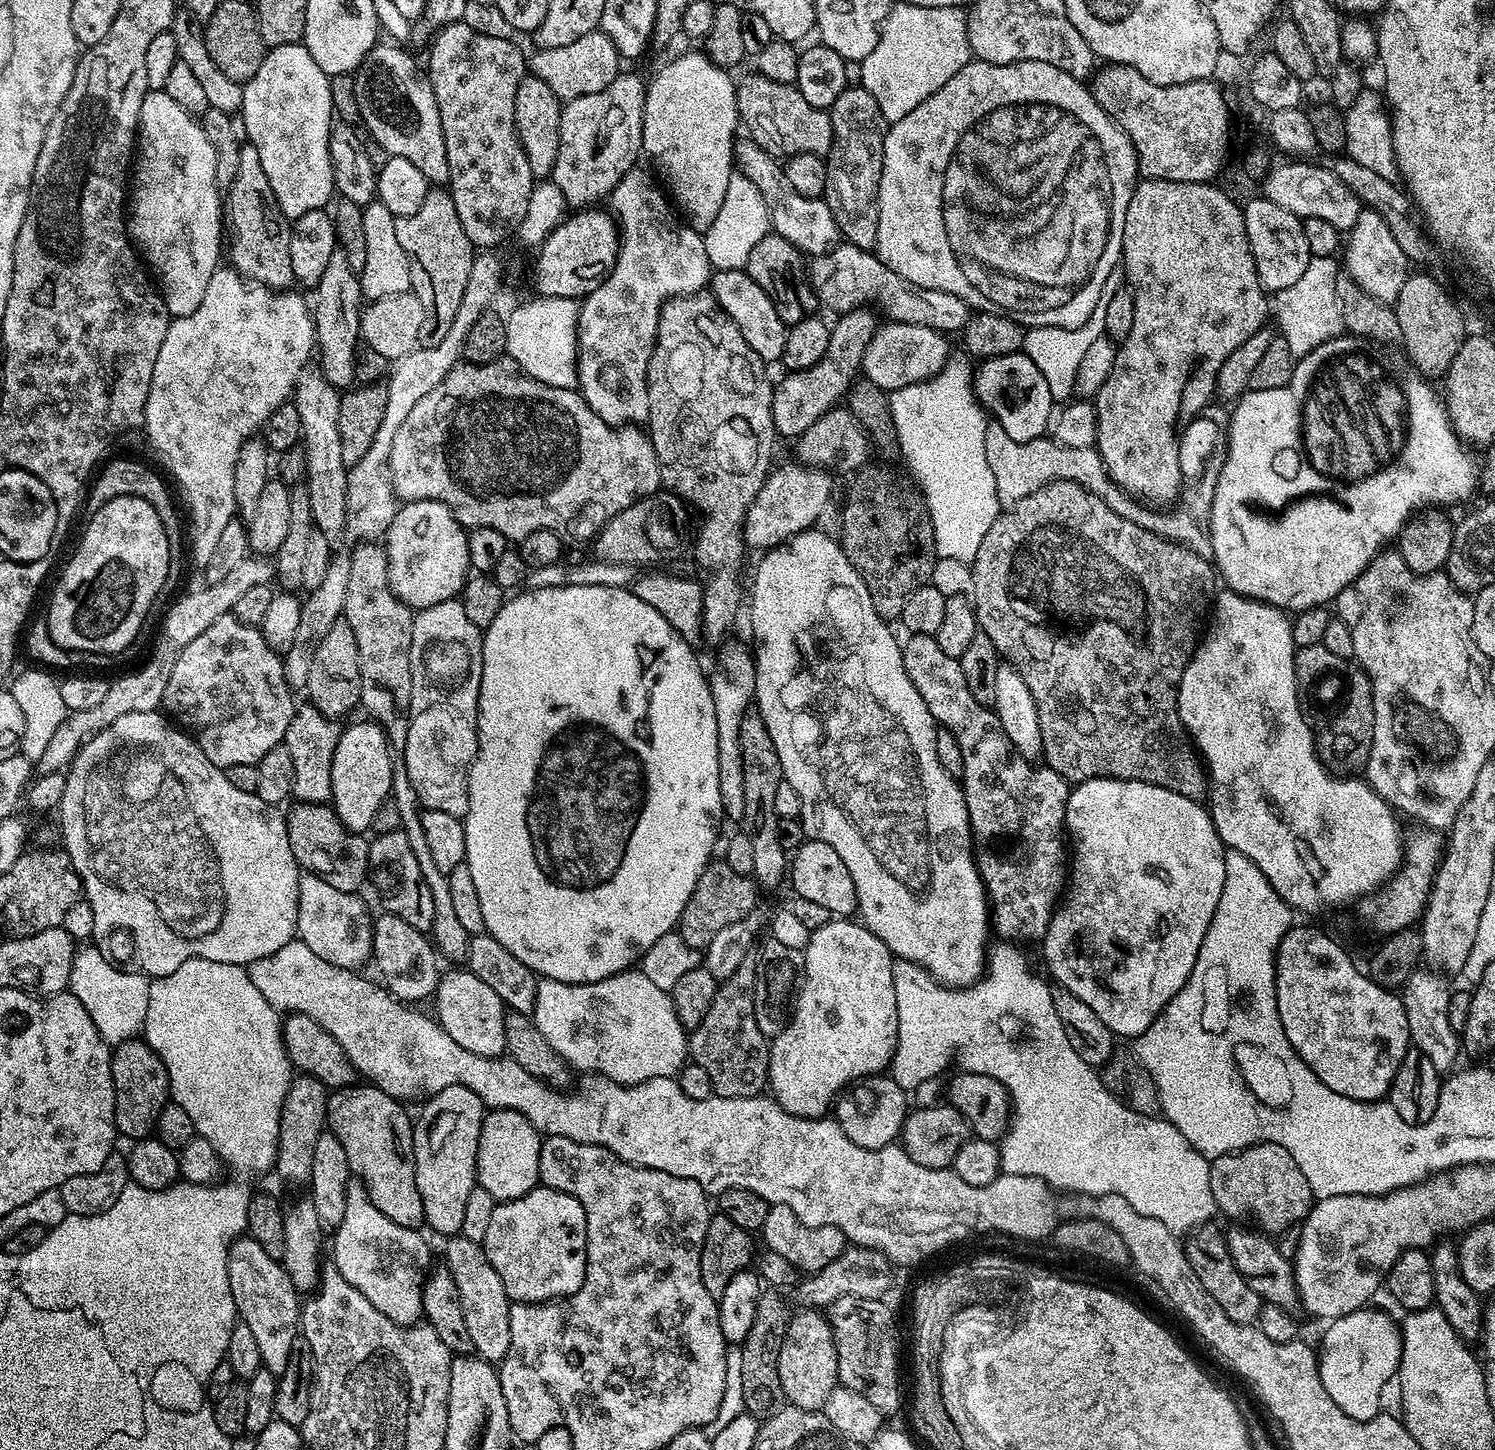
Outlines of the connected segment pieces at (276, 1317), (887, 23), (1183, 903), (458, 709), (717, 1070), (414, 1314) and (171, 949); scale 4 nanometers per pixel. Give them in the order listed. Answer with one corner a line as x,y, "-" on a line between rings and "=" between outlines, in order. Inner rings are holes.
247,1234
228,1246
228,1277
239,1319
250,1326
258,1342
261,1365
279,1378
290,1360
292,1344
298,1339
301,1293
296,1291
294,1282
290,1282
290,1274
286,1274
283,1263
270,1258
270,1254
266,1254
266,1250
262,1250
262,1246
=
910,2
893,3
892,9
888,12
888,17
880,27
880,37
878,46
866,54
866,58
859,61
860,80
859,87
866,89
870,94
874,94
874,102
878,102
878,110
882,110
885,121
891,122
898,118
906,118
918,102
926,102
930,94
934,94
962,66
966,66
973,59
970,38
968,37
968,18
964,8
947,8
946,6
914,6
=
1099,776
1075,785
1068,793
1064,823
1070,837
1070,879
1042,941
1044,960
1048,963
1047,975
1053,981
1056,979
1055,983
1059,987
1070,990
1074,998
1082,998
1082,1002
1086,1002
1086,1006
1090,1006
1090,1010
1094,1010
1094,1014
1098,1014
1098,1018
1102,1018
1102,1022
1106,1022
1106,1026
1117,1037
1141,1036
1152,1025
1154,1018
1158,1018
1162,1009
1172,1001
1174,994
1182,990
1182,986
1190,978
1190,970
1194,970
1202,938
1206,938
1210,918
1214,918
1214,910
1218,910
1218,898
1222,898
1222,882
1226,882
1225,846
1220,841
1211,811
1200,800
1191,800
1174,790
1137,780
1111,780
1109,776
=
459,599
438,602
438,606
421,608
413,615
410,634
410,678
412,697
406,746
403,750
406,774
421,805
430,810
463,817
468,812
468,772
476,757
476,707
482,686
484,638
482,629
466,618
=
751,954
739,963
738,970
719,981
714,1002
706,1010
706,1018
691,1029
688,1038
688,1054
691,1063
703,1066
714,1082
714,1093
726,1098
750,1098
759,1096
768,1088
769,1037
758,1030
754,1014
756,993
756,967
759,955
=
353,1178
348,1181
342,1226
334,1229
331,1263
342,1279
364,1295
370,1306
382,1310
390,1322
411,1326
423,1317
422,1290
433,1263
428,1244
420,1234
417,1229
390,1222
390,1218
368,1200
364,1184
=
155,711
126,714
118,718
118,722
106,726
80,747
80,753
68,765
66,773
65,793
58,807
59,835
62,837
63,851
68,853
74,870
80,873
83,899
88,900
94,912
91,939
106,959
129,971
155,978
178,970
182,962
194,958
247,966
258,958
266,958
266,954
274,954
274,950
282,950
282,946
297,939
298,882
302,869
296,863
294,850
290,850
285,813
277,805
262,802
262,798
258,798
255,793
238,790
229,781
225,769
214,766
214,762
202,754
195,740
174,726
167,715

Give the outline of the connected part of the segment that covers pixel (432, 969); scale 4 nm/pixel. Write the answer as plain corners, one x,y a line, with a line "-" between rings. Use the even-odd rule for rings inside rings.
381,911
379,915
372,922
372,960
380,971
383,987
401,1002
424,1000
427,996
429,999
442,975
442,968
436,965
438,953
431,939
410,926
410,922
398,918
398,914

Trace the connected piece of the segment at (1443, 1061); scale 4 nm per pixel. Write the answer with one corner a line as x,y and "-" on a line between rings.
1417,967
1415,971
1412,971
1402,988
1408,1038
1418,1051
1426,1054
1430,1062
1434,1062
1434,1070
1448,1074
1457,1067
1456,1059
1462,1056
1461,1037
1454,1030
1454,1026
1450,1026
1450,1018
1446,1018
1450,987
1448,988
1447,982
1443,980
1445,977
1439,971
1423,967

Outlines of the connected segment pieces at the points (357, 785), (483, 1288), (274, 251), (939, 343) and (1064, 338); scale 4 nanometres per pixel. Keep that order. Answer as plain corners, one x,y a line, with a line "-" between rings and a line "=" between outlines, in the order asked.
363,718
357,724
345,727
338,738
338,746
334,750
334,762
330,766
330,786
332,798
330,806
336,816
352,832
367,833
374,822
374,814
378,814
378,806
389,799
392,790
392,757
394,755
388,746
388,736
380,724
371,718
=
457,1234
447,1237
443,1243
442,1264
450,1270
454,1283
458,1286
458,1298
462,1298
462,1315
466,1318
472,1352
492,1364
499,1365
506,1350
510,1350
510,1310
512,1309
506,1290
502,1286
502,1278
498,1278
498,1270
490,1266
490,1258
486,1258
481,1241
=
247,142
240,145
238,174
234,174
234,182
226,189
226,220
232,223
231,267
253,284
291,289
294,284
294,269
290,267
292,226
276,204
270,178
266,178
266,170
262,170
262,162
258,162
258,150
=
881,323
874,338
870,338
870,346
866,346
860,363
863,375
885,392
890,394
894,390
902,390
902,386
928,380
948,364
949,337
945,333
930,326
885,323
=
1123,267
1110,270
1110,278
1106,278
1106,286
1102,286
1102,294
1098,298
1098,306
1094,306
1094,314
1085,324
1077,328
1055,328
1054,326
1042,326
1041,328
1030,328
1024,334
1024,351
1042,370
1042,378
1046,378
1046,386
1050,386
1050,394
1053,401
1068,402
1073,399
1076,387
1074,380
1078,378
1078,365
1082,357
1086,355
1086,349
1091,346
1099,336
1105,335
1104,323
1106,322
1106,305
1110,298
1119,288
1125,287
1126,277

